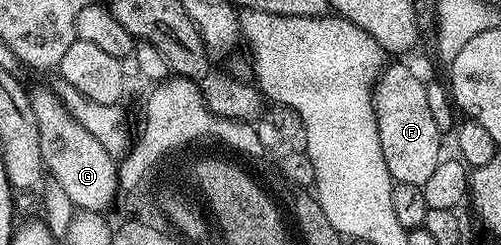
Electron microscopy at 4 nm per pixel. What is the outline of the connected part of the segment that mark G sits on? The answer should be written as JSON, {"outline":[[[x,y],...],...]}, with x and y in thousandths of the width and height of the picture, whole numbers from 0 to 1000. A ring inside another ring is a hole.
{"outline":[[[102,367],[70,380],[62,400],[74,469],[82,633],[88,686],[106,714],[108,751],[124,763],[148,849],[164,865],[208,865],[236,776],[236,678],[210,600],[134,461],[126,416]]]}

